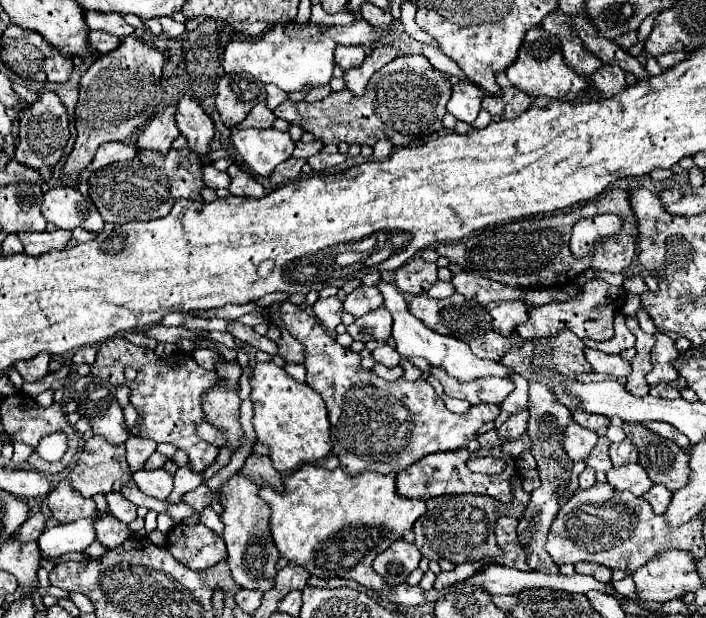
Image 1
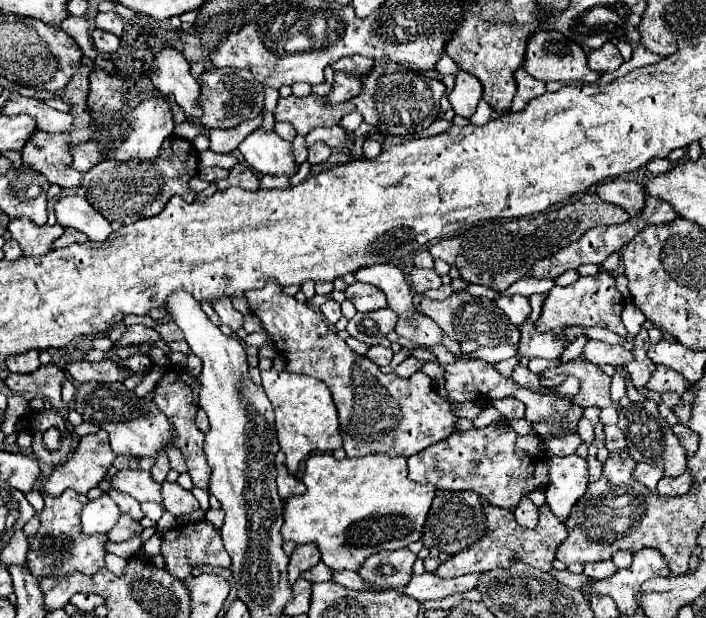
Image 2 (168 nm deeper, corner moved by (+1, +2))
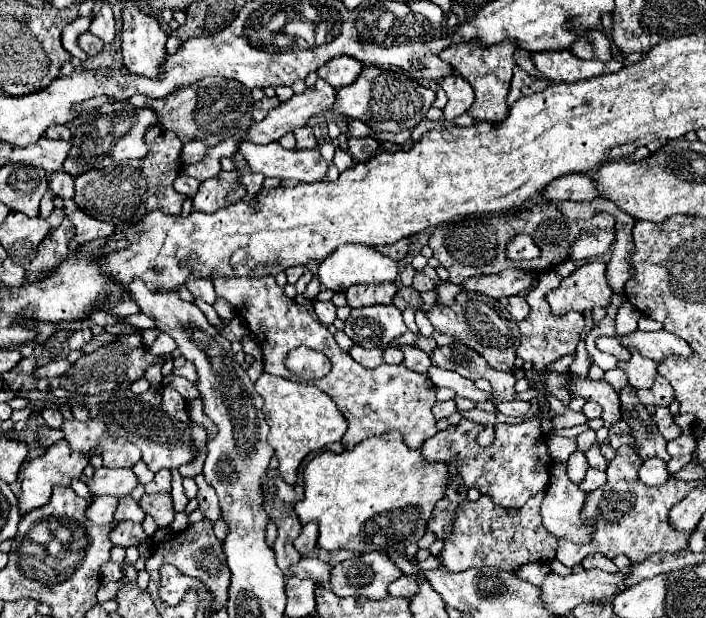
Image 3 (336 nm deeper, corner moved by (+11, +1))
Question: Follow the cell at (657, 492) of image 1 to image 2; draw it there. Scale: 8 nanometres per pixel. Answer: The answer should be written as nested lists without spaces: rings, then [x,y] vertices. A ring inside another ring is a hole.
[[[682,474],[678,478],[662,478],[658,482],[656,492],[662,496],[678,496],[678,494],[686,494],[686,490],[690,488],[690,474]]]

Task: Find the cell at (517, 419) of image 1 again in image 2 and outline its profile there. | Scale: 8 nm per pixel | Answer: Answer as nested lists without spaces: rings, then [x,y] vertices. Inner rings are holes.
[[[502,398],[502,400],[494,400],[492,404],[494,404],[494,408],[498,408],[502,412],[502,416],[506,420],[524,418],[524,404],[518,402],[516,398]]]

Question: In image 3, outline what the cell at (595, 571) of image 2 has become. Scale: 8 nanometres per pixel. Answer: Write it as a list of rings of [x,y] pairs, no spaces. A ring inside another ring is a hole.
[[[592,553],[582,561],[584,569],[602,569],[608,573],[616,573],[618,567],[612,563],[612,559],[608,559],[604,553]]]

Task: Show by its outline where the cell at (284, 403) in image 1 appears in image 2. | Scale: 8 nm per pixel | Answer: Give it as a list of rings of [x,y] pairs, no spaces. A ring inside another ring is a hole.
[[[270,368],[262,372],[262,388],[274,406],[278,444],[286,454],[286,468],[290,474],[298,472],[298,466],[302,460],[306,460],[306,454],[332,452],[342,446],[336,406],[324,382],[318,382],[312,376],[302,376],[288,370],[276,372],[274,368]]]

